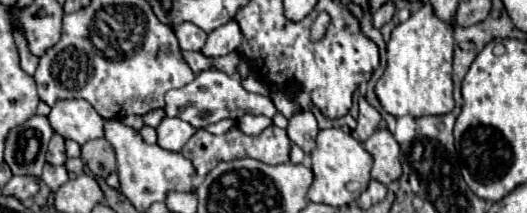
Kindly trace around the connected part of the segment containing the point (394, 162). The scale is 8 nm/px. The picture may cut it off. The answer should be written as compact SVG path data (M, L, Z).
M378 129L364 141L366 151L374 157L372 177L384 185L390 185L402 175L400 165L400 145L394 135L386 129Z

